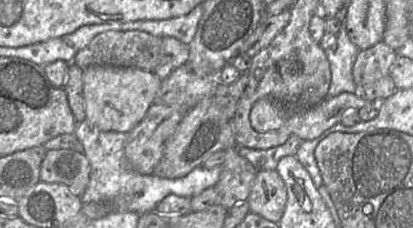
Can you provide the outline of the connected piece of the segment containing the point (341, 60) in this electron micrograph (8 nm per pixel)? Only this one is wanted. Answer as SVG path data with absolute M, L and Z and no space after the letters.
M343 22L342 29L337 34L336 44L324 50L331 70L328 97L337 96L342 92L360 93L352 75L358 51L358 47L349 39Z

